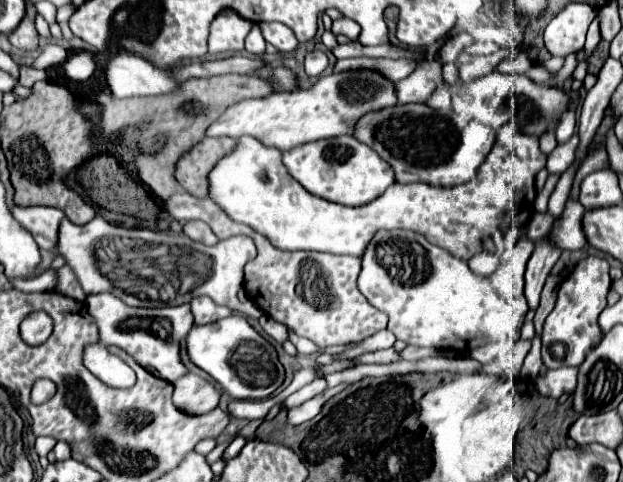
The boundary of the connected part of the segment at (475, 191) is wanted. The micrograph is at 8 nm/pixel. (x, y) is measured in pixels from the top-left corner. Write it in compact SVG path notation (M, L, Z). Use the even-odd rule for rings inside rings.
M510 121L502 125L492 151L468 183L456 187L394 183L384 195L364 207L344 207L304 191L288 175L278 149L244 135L236 139L234 149L208 173L208 197L232 221L252 227L280 251L326 251L360 257L378 229L412 229L468 261L482 249L480 243L494 235L506 215L516 211L516 223L532 217L537 195L535 177L544 165L546 155L540 151L536 135L520 131Z

